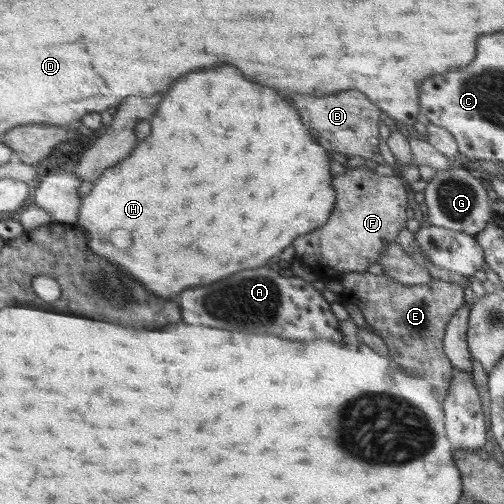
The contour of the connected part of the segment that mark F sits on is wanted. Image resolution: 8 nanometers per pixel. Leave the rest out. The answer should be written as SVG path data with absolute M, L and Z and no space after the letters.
M368 167L346 170L332 181L336 206L328 222L308 235L294 239L295 256L305 264L325 265L343 274L364 272L377 261L385 246L395 240L406 226L405 210L410 202L409 183L397 173L379 176Z

